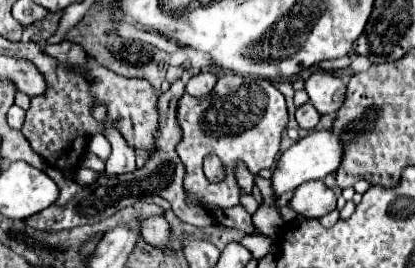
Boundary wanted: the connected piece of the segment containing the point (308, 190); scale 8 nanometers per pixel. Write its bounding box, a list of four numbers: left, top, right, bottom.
[289,181,337,217]

